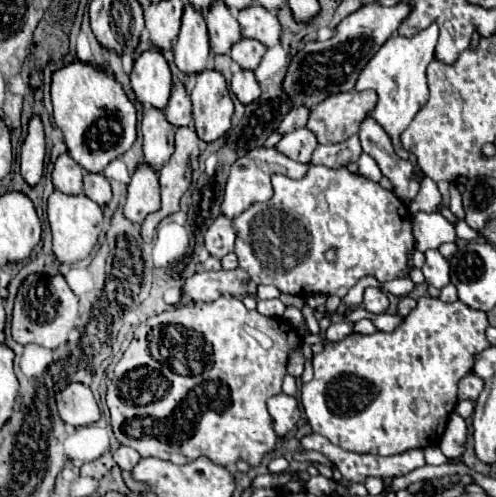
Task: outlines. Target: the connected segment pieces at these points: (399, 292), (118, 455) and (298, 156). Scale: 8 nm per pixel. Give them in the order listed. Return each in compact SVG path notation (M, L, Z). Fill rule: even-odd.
M407 277L386 282L385 284L381 284L379 288L386 293L402 297L409 295L414 288L414 283L410 277Z
M121 446L121 448L113 454L113 458L115 458L115 462L119 464L119 468L125 470L125 472L131 472L133 466L141 460L141 456L139 456L133 448L127 448L127 446Z
M299 128L299 130L293 130L291 134L285 134L275 148L279 152L283 152L291 160L301 162L301 164L307 164L311 160L313 150L317 148L317 144L319 142L317 142L315 134L311 134L311 130Z

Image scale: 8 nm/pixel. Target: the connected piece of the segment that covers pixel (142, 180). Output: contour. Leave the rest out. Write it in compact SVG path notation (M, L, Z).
M139 164L127 188L127 202L123 206L125 218L133 224L141 224L147 214L159 210L159 202L157 172L147 164Z

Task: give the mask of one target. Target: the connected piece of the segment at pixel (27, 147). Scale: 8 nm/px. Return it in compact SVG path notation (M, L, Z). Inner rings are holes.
M37 116L29 122L29 134L21 148L21 176L29 186L37 186L43 176L43 162L45 162L45 136L43 124Z

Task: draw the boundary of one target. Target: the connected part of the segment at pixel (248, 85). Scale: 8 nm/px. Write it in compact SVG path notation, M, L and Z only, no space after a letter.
M241 68L235 70L229 88L231 88L231 92L239 98L239 102L241 102L243 106L255 102L255 100L259 98L259 92L261 92L261 90L259 90L259 84L257 84L257 80L255 80L255 76L253 76L253 72L241 70Z

